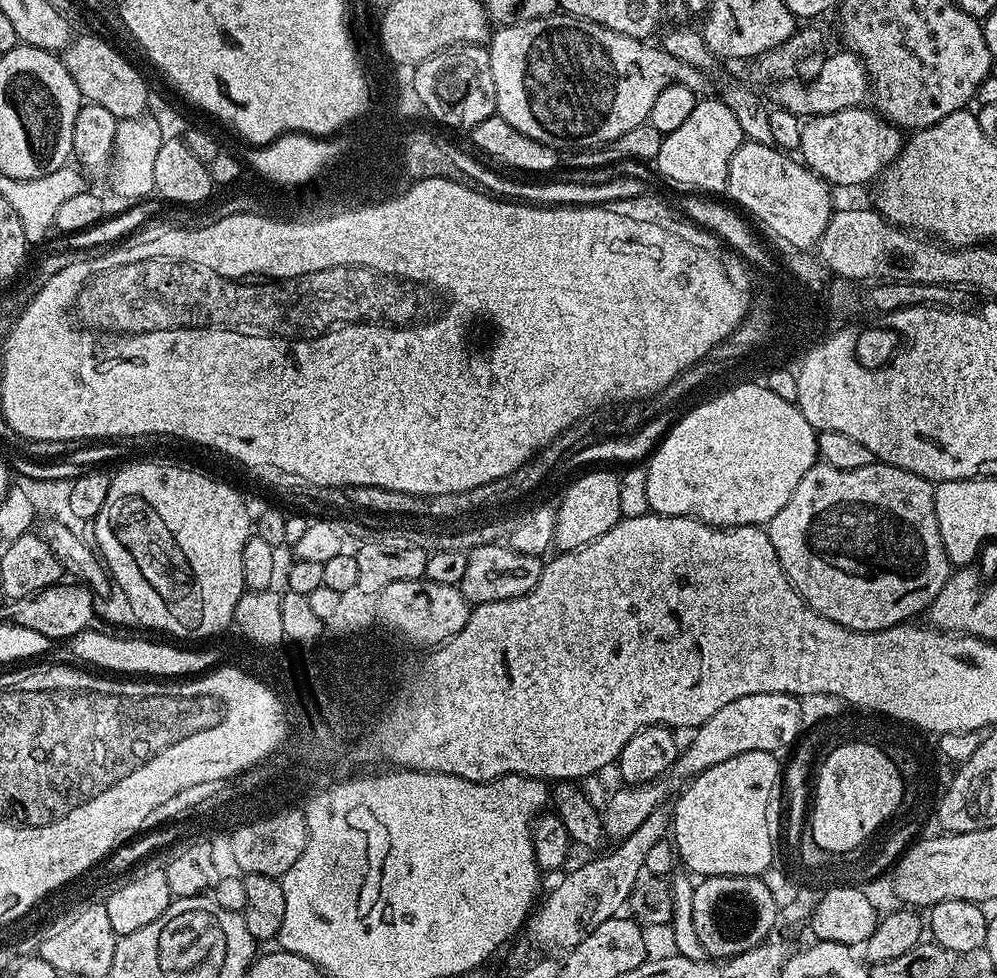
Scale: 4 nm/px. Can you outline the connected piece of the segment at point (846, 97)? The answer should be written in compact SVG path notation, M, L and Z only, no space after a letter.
M839 50L820 68L820 73L809 84L800 80L777 79L772 88L772 104L790 110L790 114L801 118L811 118L822 114L834 114L838 110L859 108L869 99L870 85L868 72L860 57L847 50Z

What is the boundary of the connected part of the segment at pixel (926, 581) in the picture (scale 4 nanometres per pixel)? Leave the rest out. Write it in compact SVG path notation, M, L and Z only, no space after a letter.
M817 462L813 468L806 470L802 482L798 482L798 487L794 489L790 502L786 502L786 506L782 506L782 510L778 510L778 514L774 514L774 518L766 525L766 531L774 546L774 554L778 554L778 562L782 566L786 578L796 587L797 594L818 615L830 618L847 628L853 628L855 632L877 632L919 617L916 615L919 612L921 615L932 605L938 590L942 590L942 586L948 581L950 575L948 555L942 546L942 534L938 530L936 489L933 481L889 464L873 462L858 470L838 470L829 464Z

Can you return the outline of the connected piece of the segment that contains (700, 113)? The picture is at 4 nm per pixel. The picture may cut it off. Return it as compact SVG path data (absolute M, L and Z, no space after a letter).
M697 99L694 110L690 110L690 118L678 126L678 130L667 133L662 142L662 150L658 150L658 158L654 168L668 180L676 184L685 184L685 189L695 190L700 194L720 194L728 187L728 171L730 158L745 143L742 126L738 126L738 118L724 104L723 99Z

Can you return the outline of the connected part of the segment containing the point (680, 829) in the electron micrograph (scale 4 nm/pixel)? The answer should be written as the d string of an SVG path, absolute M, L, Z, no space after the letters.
M747 752L726 758L726 762L718 762L718 766L710 766L705 772L691 781L675 797L676 813L673 811L670 816L670 832L674 839L674 848L678 853L678 860L681 865L685 864L692 872L697 872L697 877L705 876L760 876L773 867L772 860L772 807L779 805L782 800L782 764L778 761L777 753L774 752Z

